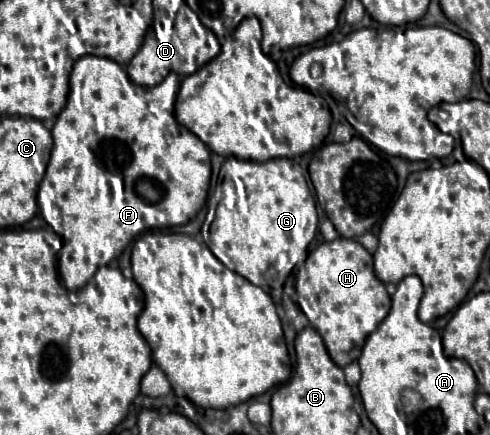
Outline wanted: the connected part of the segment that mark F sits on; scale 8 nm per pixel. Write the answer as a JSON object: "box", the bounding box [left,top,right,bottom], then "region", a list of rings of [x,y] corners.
{"box":[37,54,211,290],"region":[[[88,54],[88,56],[82,56],[80,60],[74,62],[74,70],[70,74],[68,104],[60,112],[60,116],[58,116],[58,120],[56,120],[56,124],[54,124],[51,130],[53,147],[50,154],[50,162],[47,164],[46,172],[37,195],[37,203],[42,218],[62,240],[62,248],[58,252],[58,272],[61,281],[64,282],[64,286],[68,290],[80,290],[82,286],[86,286],[94,278],[94,274],[96,274],[96,270],[100,266],[106,266],[110,260],[118,258],[122,254],[122,250],[140,234],[146,232],[146,230],[182,226],[188,220],[192,220],[202,210],[202,206],[205,206],[211,177],[211,152],[208,146],[204,146],[204,142],[200,142],[200,138],[196,138],[196,134],[192,134],[186,128],[180,128],[178,122],[176,122],[176,118],[174,118],[174,100],[176,100],[176,94],[178,94],[178,84],[180,84],[178,74],[168,74],[168,78],[164,78],[164,82],[160,82],[154,88],[138,86],[138,84],[134,84],[128,78],[128,74],[124,72],[124,68],[120,64],[116,64],[114,60],[110,60],[110,58],[100,58],[100,56],[90,56]]]}

